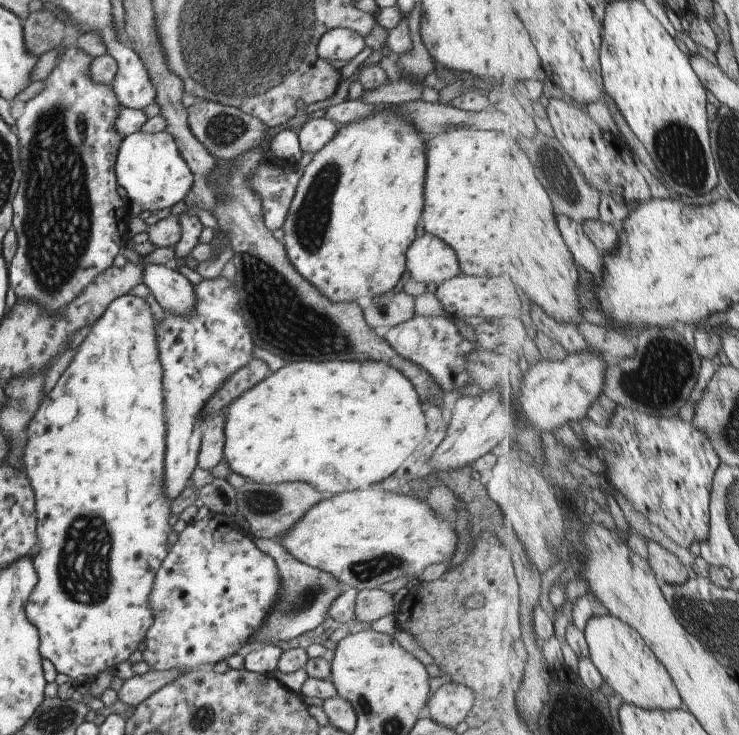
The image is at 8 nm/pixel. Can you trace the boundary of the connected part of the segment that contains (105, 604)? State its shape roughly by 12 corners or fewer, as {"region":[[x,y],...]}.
{"region":[[113,300],[25,432],[40,654],[130,659],[168,554],[152,310]]}

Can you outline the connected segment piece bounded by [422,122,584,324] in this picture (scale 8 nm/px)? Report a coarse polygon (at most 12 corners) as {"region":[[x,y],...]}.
{"region":[[518,122],[425,140],[422,226],[468,276],[582,322]]}

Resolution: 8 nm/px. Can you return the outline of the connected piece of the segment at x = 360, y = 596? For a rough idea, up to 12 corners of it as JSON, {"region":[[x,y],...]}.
{"region":[[358,592],[354,620],[374,622],[394,611],[393,595]]}

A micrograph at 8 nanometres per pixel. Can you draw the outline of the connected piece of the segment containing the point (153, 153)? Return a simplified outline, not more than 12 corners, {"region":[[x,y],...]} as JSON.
{"region":[[166,131],[127,136],[128,212],[180,209],[193,172]]}

